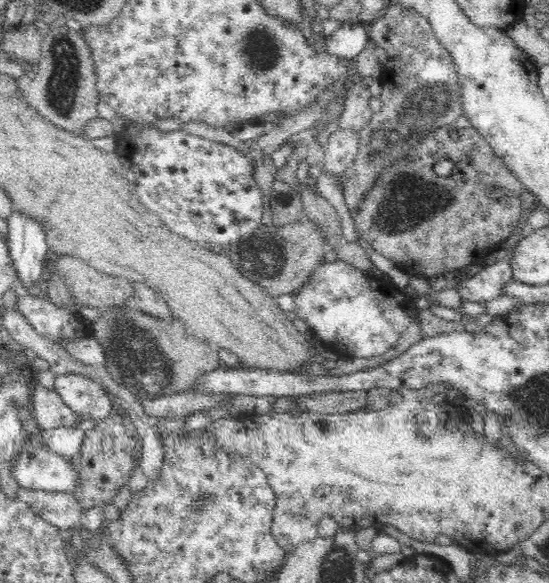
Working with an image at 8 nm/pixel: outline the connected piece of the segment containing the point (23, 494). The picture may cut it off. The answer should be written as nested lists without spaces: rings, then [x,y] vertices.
[[[20,487],[17,490],[17,498],[22,503],[30,505],[43,520],[56,526],[66,533],[68,530],[81,527],[82,509],[80,501],[66,492],[48,492],[32,490]]]

